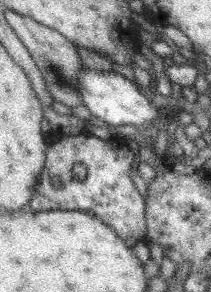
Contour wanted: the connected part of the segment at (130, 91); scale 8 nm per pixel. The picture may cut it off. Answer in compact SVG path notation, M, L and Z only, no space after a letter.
M83 68L78 73L79 89L84 105L95 117L105 121L109 127L120 125L134 125L147 127L156 125L156 109L153 104L139 92L138 86L130 75L122 70L99 71Z

